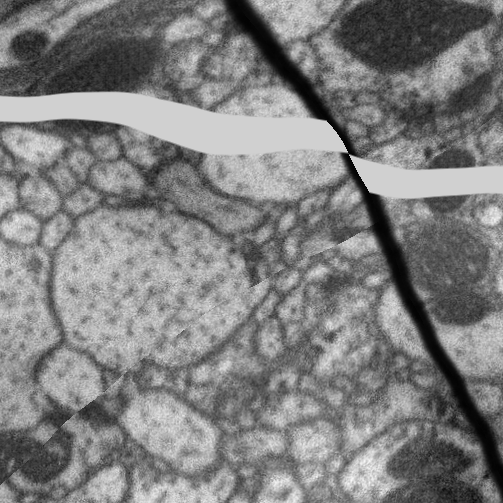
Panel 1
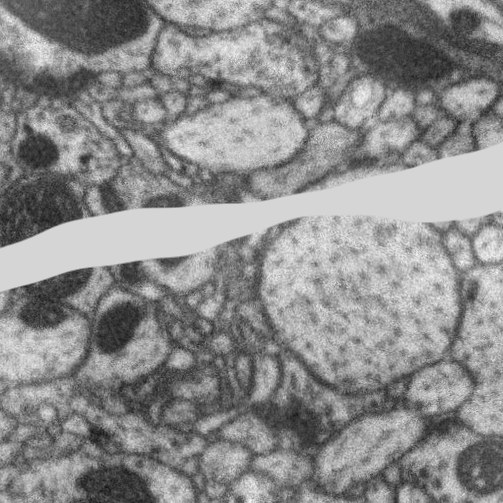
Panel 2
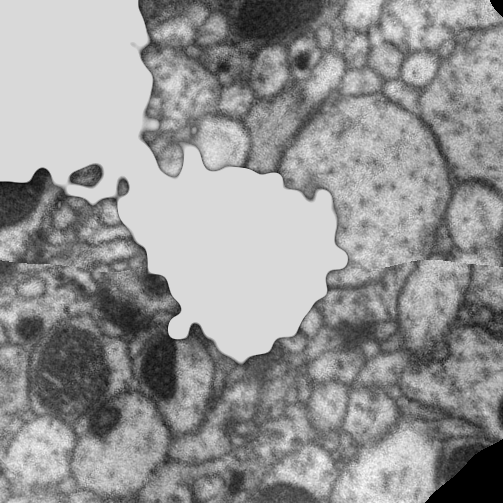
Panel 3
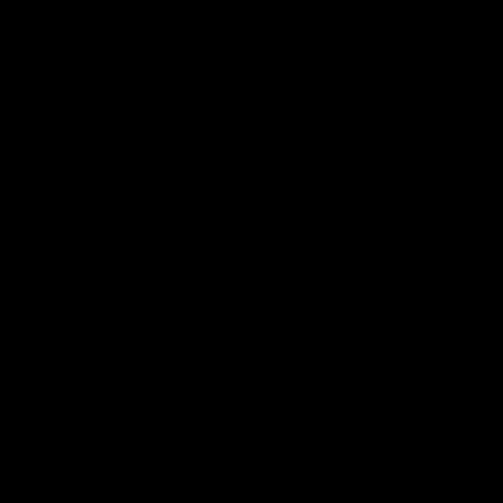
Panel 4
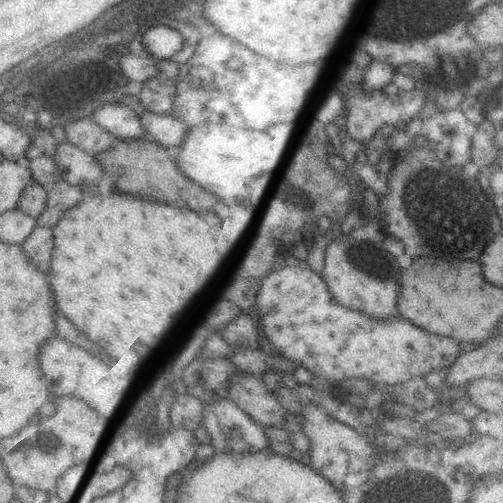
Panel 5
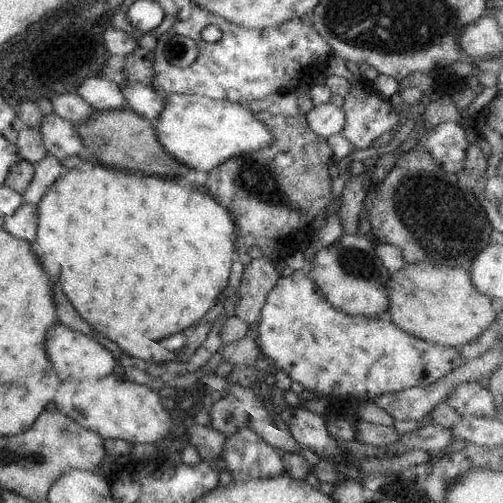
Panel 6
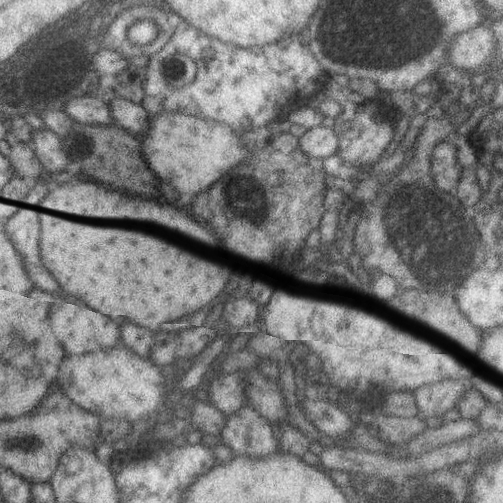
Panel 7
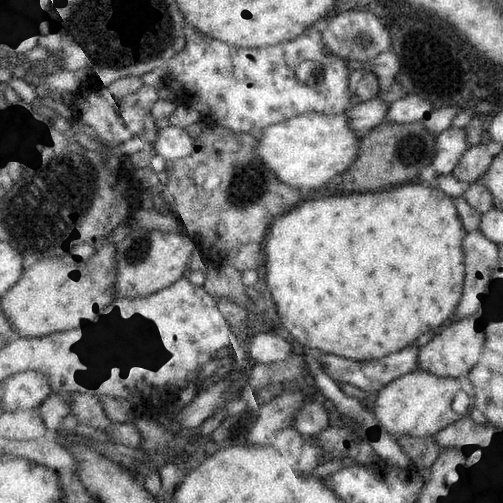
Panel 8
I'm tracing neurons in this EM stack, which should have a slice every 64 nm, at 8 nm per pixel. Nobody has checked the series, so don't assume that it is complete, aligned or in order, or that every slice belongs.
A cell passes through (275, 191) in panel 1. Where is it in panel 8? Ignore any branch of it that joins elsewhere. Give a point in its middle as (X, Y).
(305, 152)

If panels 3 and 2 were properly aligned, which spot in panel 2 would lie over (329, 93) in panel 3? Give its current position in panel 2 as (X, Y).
(396, 148)

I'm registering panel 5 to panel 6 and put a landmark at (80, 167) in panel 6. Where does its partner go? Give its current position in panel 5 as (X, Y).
(94, 192)

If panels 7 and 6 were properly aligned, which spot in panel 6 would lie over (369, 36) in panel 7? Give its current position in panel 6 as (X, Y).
(374, 18)

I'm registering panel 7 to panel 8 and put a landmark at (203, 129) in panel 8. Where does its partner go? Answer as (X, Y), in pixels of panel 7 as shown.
(285, 131)

